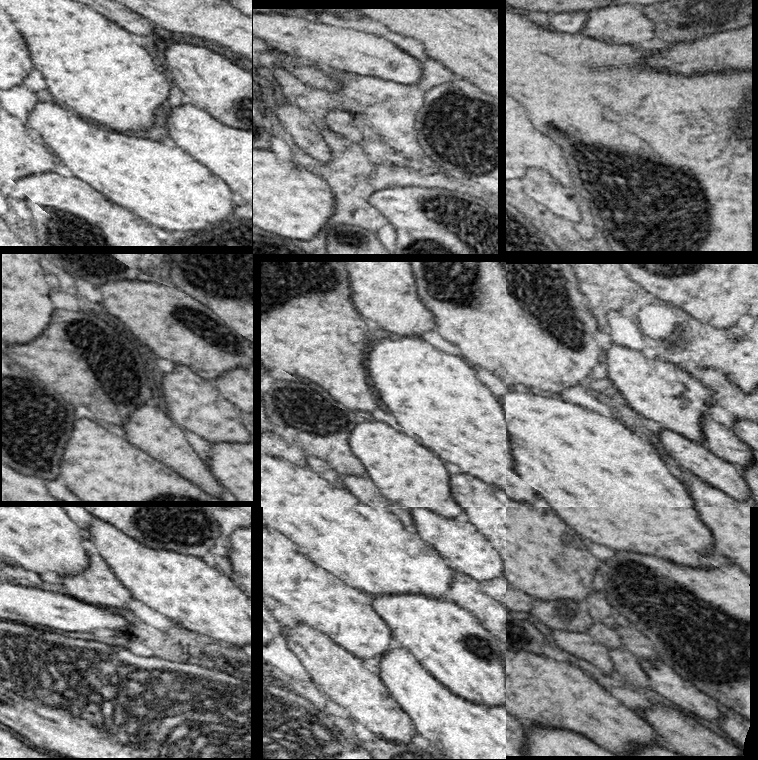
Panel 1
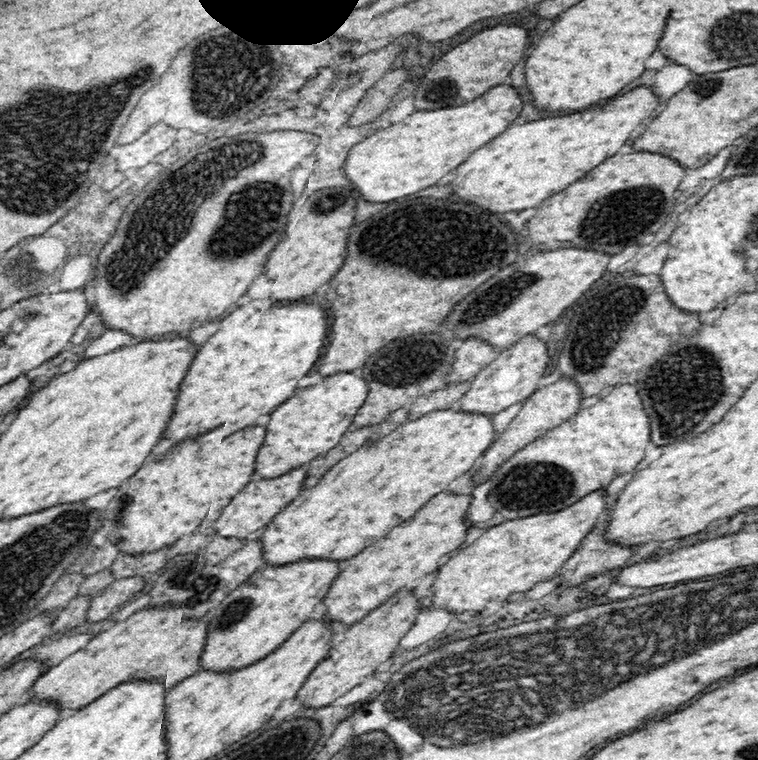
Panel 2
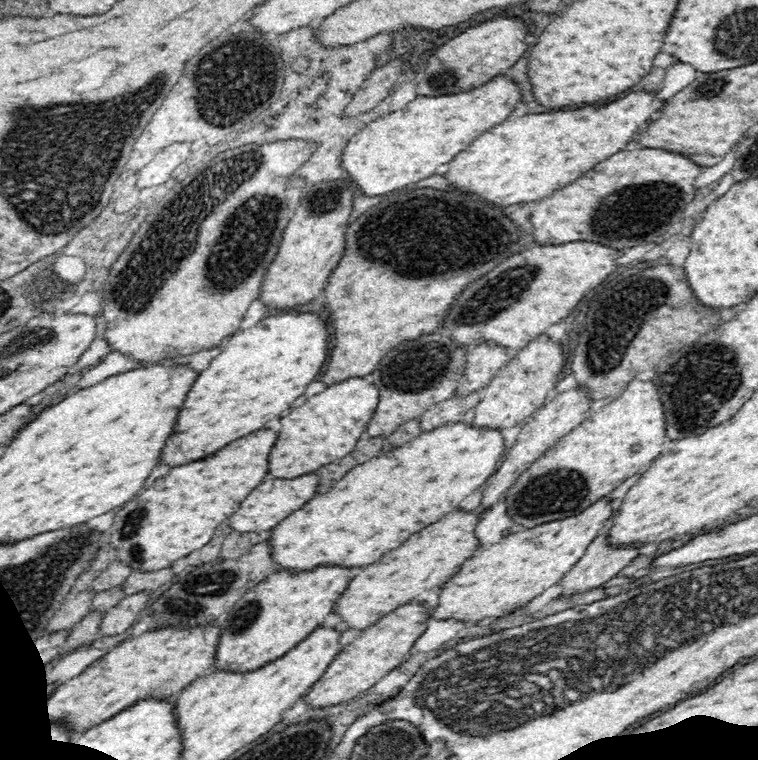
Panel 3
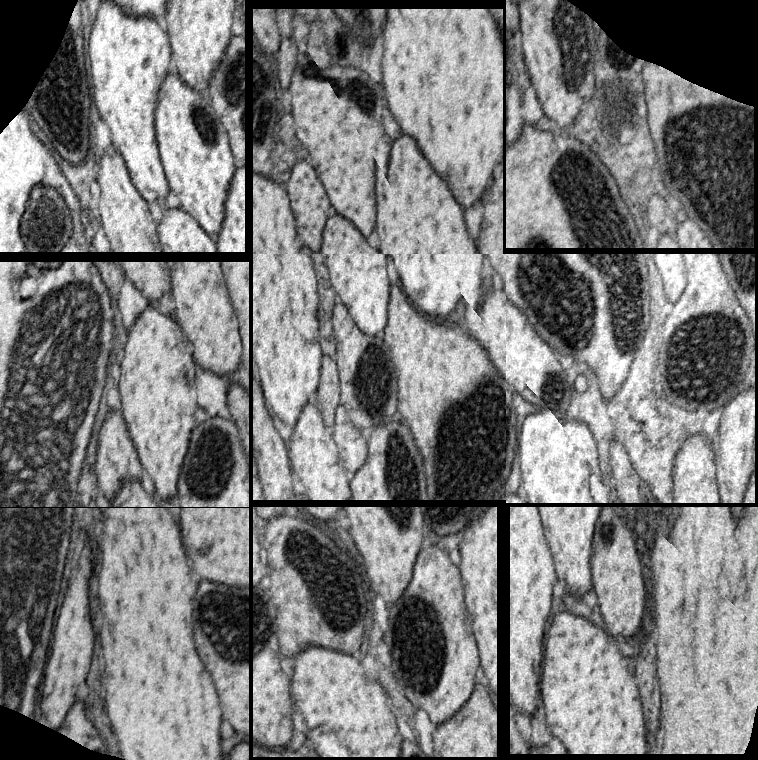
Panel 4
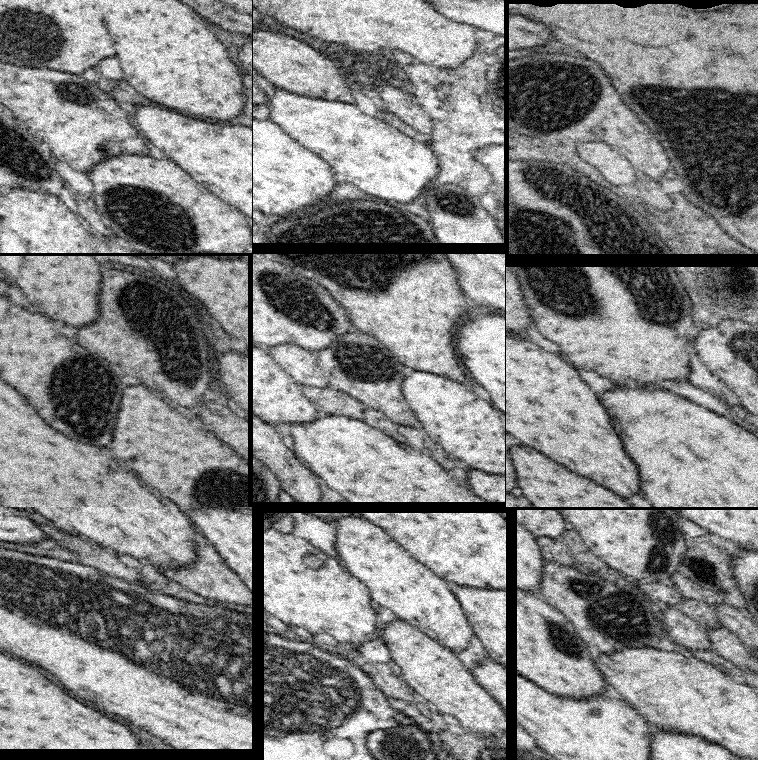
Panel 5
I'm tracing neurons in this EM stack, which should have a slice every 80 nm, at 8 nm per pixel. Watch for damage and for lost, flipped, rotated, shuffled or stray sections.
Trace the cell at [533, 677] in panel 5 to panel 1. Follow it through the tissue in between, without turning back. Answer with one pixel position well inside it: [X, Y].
[450, 643]

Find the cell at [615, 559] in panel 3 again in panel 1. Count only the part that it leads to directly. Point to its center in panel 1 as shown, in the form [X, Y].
[101, 588]

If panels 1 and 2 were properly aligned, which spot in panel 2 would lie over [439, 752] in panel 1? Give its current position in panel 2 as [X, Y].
[284, 708]

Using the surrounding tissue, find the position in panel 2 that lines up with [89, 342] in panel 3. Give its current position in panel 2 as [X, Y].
[73, 325]

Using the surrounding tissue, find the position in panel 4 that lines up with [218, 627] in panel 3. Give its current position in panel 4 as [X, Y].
[211, 108]

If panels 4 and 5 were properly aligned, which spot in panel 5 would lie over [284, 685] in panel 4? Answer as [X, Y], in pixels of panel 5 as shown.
[38, 318]

